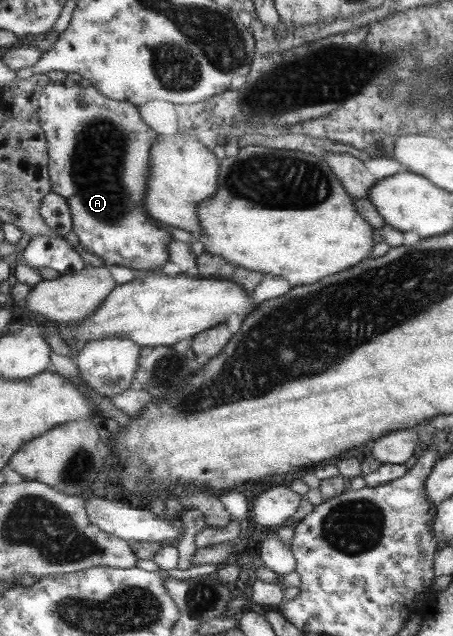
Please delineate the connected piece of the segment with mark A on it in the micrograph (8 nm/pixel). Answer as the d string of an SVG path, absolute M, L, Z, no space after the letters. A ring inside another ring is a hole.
M66 78L52 81L43 90L39 98L39 121L47 135L52 191L67 199L79 243L91 254L100 256L107 266L125 266L131 270L159 268L167 260L167 242L172 238L144 208L145 180L156 132L145 124L139 108L105 96L86 79L75 82Z

